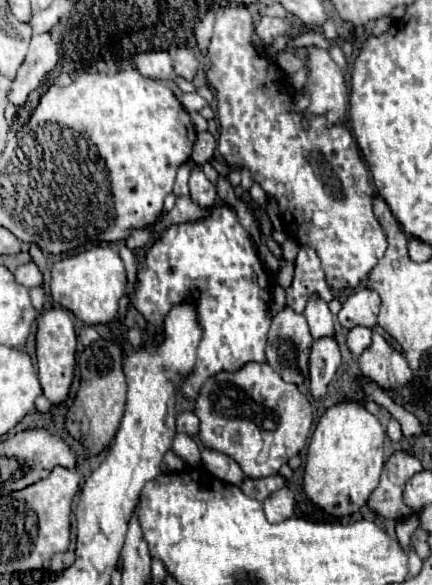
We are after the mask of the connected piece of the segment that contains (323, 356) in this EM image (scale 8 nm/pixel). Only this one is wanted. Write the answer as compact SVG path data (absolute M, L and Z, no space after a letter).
M332 337L314 341L310 353L310 395L314 401L326 395L326 387L332 381L340 365L340 349Z

